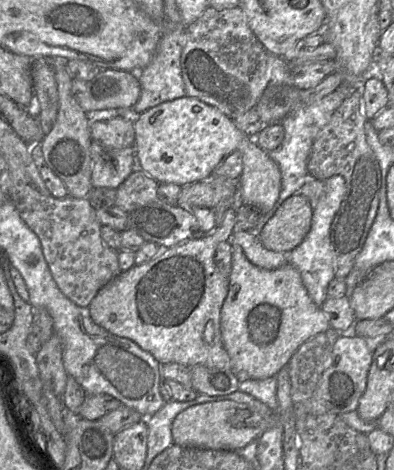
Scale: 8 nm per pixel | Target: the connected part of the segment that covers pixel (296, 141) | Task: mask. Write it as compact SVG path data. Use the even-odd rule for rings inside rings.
M344 82L332 93L326 95L323 99L317 103L308 107L296 110L281 120L281 124L284 127L285 136L282 144L275 150L268 152L269 156L278 164L281 172L281 191L278 200L273 208L265 214L262 214L256 227L253 230L246 231L256 233L259 236L259 232L264 225L273 217L279 207L289 197L299 193L300 188L304 182L308 179L308 159L312 150L312 145L322 130L330 121L334 112L341 106L344 100L357 89L357 86L344 84Z

